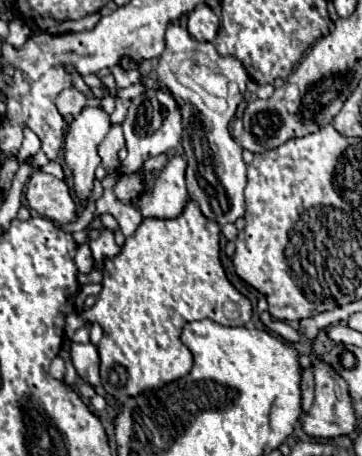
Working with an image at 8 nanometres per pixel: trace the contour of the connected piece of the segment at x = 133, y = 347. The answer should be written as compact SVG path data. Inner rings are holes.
M189 197L185 209L175 219L143 219L137 231L125 239L119 255L103 261L103 289L95 305L85 311L89 321L103 327L103 337L97 345L101 357L101 379L109 395L139 395L147 389L159 389L191 371L191 351L181 343L179 335L187 321L213 319L219 325L241 327L251 319L251 302L243 297L225 277L219 256L221 229L215 221L203 217L195 199Z

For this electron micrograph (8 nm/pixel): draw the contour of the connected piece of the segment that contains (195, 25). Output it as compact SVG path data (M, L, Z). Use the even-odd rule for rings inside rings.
M203 3L189 13L187 27L195 41L213 41L219 31L219 17L209 9L209 5Z

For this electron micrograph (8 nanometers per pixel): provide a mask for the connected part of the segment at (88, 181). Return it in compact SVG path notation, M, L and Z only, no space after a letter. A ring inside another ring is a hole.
M85 107L69 125L67 133L65 133L65 163L73 173L73 191L79 199L79 203L87 203L93 191L93 181L95 181L95 169L101 165L101 157L97 153L99 143L105 139L105 135L109 133L111 121L109 115L103 109L97 107Z

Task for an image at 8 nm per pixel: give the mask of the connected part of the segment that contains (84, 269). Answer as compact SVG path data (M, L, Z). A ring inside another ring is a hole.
M87 243L79 245L77 247L77 253L75 253L75 265L81 273L89 273L91 267L93 267L93 257L91 257L91 249Z

